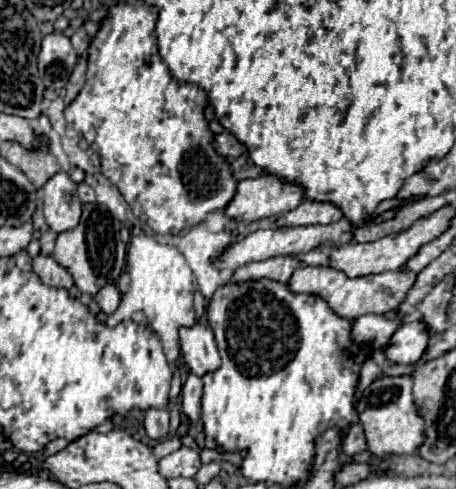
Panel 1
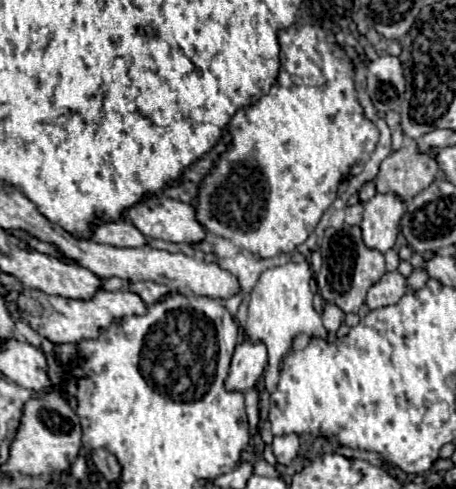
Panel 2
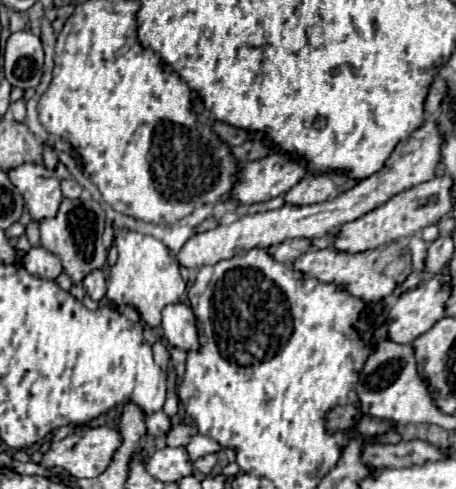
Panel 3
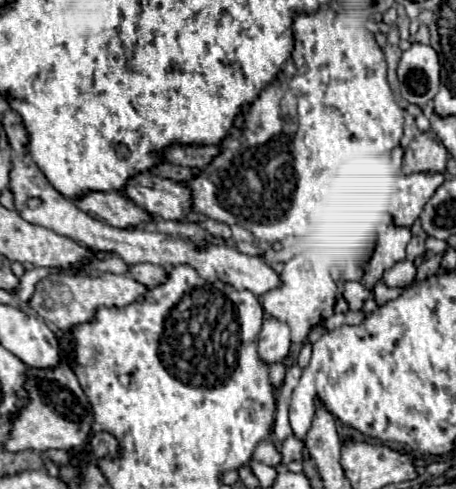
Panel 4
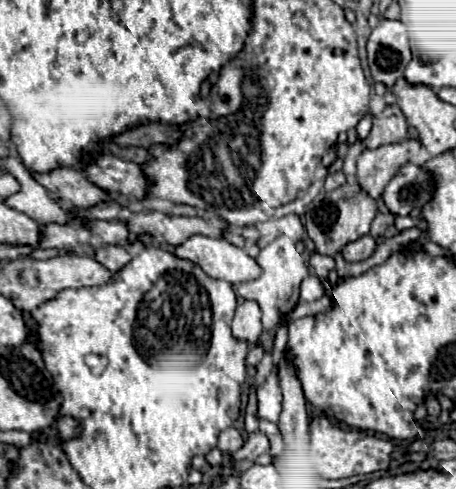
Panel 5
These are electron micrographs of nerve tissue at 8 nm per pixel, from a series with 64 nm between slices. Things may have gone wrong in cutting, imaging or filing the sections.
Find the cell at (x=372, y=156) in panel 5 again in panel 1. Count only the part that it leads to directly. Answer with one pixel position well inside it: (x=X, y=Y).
(x=61, y=208)

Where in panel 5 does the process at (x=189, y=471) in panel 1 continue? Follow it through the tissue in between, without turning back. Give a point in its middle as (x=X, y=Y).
(x=264, y=482)

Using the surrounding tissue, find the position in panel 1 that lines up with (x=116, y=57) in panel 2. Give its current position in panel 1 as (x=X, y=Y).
(x=322, y=31)

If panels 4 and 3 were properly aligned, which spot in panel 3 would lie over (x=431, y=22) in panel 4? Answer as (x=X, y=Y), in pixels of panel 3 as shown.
(x=5, y=8)

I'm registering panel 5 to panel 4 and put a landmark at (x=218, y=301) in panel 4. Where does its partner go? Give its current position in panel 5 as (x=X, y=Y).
(x=190, y=288)

